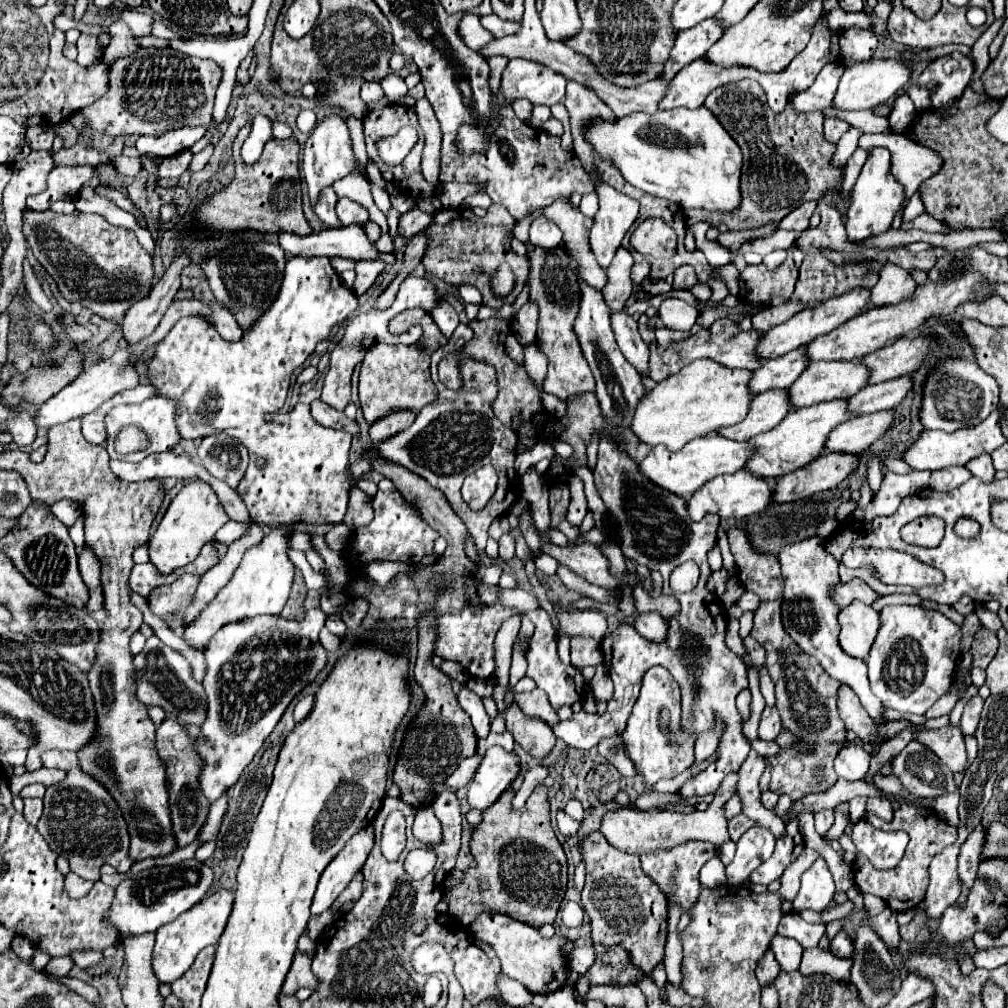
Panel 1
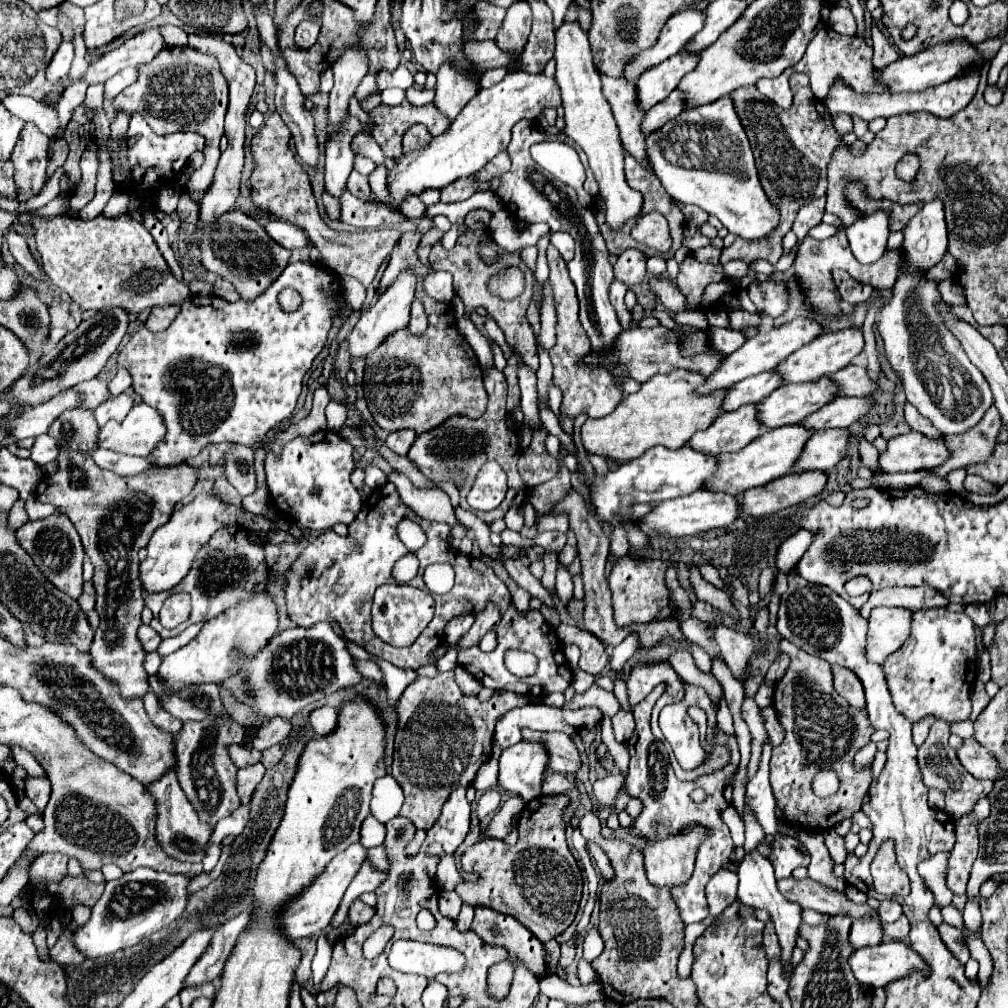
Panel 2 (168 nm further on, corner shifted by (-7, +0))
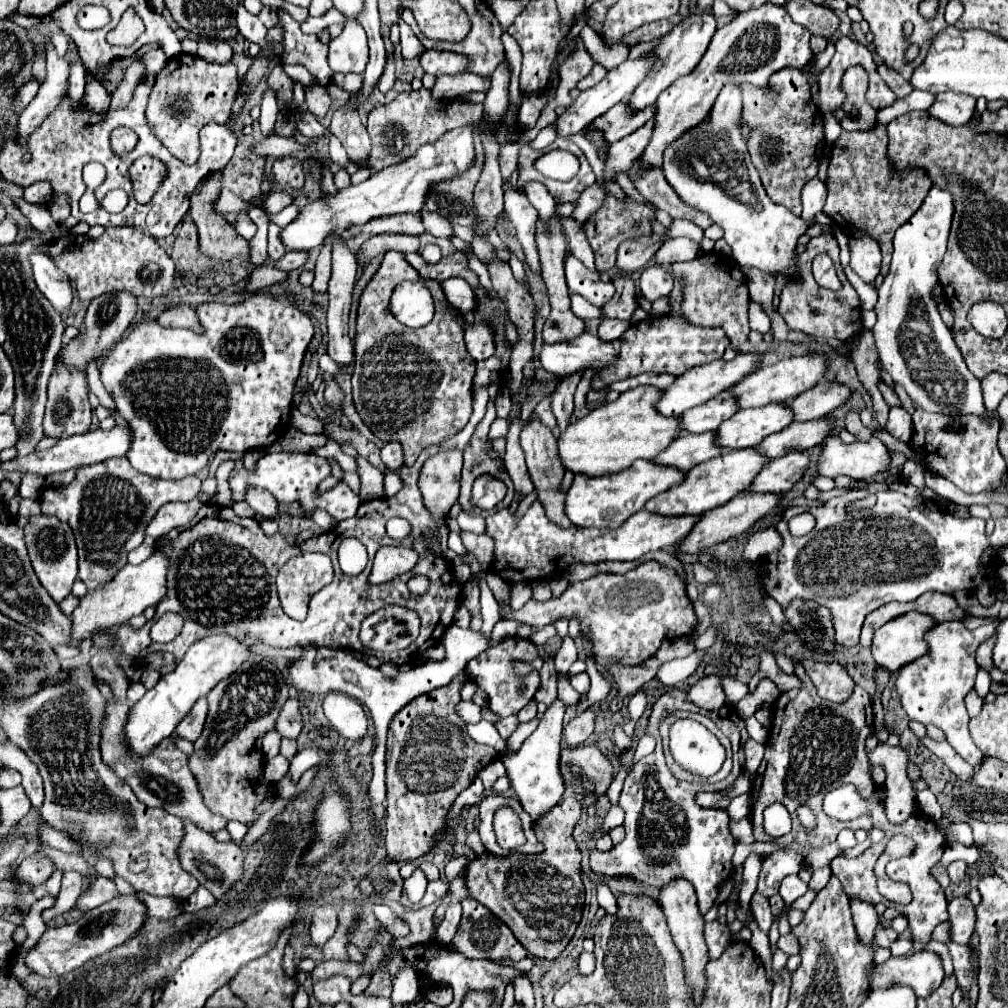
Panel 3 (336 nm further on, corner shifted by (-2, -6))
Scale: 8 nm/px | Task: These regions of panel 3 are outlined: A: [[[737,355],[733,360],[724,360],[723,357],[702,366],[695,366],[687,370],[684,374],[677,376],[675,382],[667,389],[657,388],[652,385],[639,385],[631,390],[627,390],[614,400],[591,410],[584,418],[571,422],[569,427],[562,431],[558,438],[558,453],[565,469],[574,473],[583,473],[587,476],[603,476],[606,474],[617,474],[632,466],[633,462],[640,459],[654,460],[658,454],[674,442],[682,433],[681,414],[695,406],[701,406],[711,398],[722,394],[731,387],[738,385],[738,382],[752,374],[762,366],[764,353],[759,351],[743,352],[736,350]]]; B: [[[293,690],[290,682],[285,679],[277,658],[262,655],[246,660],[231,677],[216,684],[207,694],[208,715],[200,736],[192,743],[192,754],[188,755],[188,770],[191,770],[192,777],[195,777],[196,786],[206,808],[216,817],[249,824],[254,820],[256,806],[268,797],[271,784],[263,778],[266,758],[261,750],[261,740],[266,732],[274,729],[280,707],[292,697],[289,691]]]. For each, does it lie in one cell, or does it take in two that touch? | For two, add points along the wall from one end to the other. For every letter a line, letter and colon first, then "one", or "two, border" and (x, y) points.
A: two, border (664, 389), (656, 408), (664, 415), (679, 417)
B: one

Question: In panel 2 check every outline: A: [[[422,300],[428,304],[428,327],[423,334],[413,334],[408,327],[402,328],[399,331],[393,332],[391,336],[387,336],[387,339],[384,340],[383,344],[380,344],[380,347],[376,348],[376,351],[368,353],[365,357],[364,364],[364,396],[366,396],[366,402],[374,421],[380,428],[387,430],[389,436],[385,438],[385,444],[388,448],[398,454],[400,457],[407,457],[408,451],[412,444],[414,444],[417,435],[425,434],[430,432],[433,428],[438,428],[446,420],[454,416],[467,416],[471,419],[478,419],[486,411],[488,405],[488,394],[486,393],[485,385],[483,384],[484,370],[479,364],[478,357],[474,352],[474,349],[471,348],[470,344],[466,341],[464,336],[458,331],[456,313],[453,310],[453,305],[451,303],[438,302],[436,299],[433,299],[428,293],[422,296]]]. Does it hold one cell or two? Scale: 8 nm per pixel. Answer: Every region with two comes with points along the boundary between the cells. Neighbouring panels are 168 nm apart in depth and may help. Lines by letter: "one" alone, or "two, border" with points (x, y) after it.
A: two, border (390, 433), (399, 429), (409, 428), (417, 434)

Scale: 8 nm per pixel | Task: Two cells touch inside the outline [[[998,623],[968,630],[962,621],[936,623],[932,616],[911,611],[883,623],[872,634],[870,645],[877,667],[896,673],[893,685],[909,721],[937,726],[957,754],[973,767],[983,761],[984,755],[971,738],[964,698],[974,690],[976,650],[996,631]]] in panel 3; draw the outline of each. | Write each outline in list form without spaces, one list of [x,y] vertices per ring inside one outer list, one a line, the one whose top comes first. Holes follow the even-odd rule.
[[[917,611],[907,612],[907,614],[883,623],[872,634],[870,645],[871,654],[873,654],[877,667],[896,673],[900,666],[904,666],[904,664],[908,664],[908,662],[924,656],[928,652],[924,634],[925,631],[935,626],[935,623],[936,620],[932,616],[921,614]]]
[[[962,621],[935,623],[924,634],[928,652],[921,658],[900,666],[893,683],[909,721],[921,723],[925,727],[929,724],[937,726],[957,754],[973,767],[983,761],[984,755],[971,738],[968,728],[970,716],[964,698],[974,690],[978,670],[976,650],[996,631],[998,623],[989,622],[974,630],[968,630]]]

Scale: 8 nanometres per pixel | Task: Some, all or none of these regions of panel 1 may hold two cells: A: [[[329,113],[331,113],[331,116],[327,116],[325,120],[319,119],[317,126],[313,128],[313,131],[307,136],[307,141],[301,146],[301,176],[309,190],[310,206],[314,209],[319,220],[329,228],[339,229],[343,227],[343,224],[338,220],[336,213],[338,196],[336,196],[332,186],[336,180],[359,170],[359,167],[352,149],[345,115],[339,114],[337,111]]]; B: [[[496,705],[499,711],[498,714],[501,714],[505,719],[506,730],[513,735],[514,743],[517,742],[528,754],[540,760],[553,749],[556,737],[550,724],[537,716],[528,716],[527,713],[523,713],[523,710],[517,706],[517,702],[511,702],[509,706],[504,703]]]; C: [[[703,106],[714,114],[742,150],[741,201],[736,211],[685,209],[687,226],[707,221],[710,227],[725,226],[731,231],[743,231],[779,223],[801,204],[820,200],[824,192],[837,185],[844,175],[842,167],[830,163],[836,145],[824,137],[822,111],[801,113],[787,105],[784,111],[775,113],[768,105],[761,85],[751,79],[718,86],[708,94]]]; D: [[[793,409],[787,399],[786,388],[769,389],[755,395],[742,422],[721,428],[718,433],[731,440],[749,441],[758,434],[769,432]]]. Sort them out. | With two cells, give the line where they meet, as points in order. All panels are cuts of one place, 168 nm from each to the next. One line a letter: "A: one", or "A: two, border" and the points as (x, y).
A: two, border (331, 187), (327, 187), (320, 194), (314, 208)
B: one
C: one
D: one

